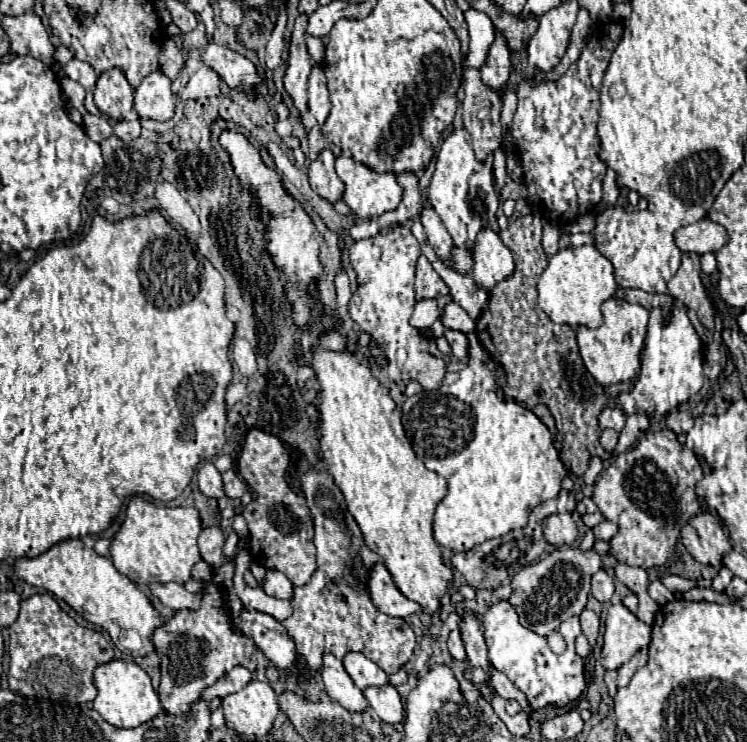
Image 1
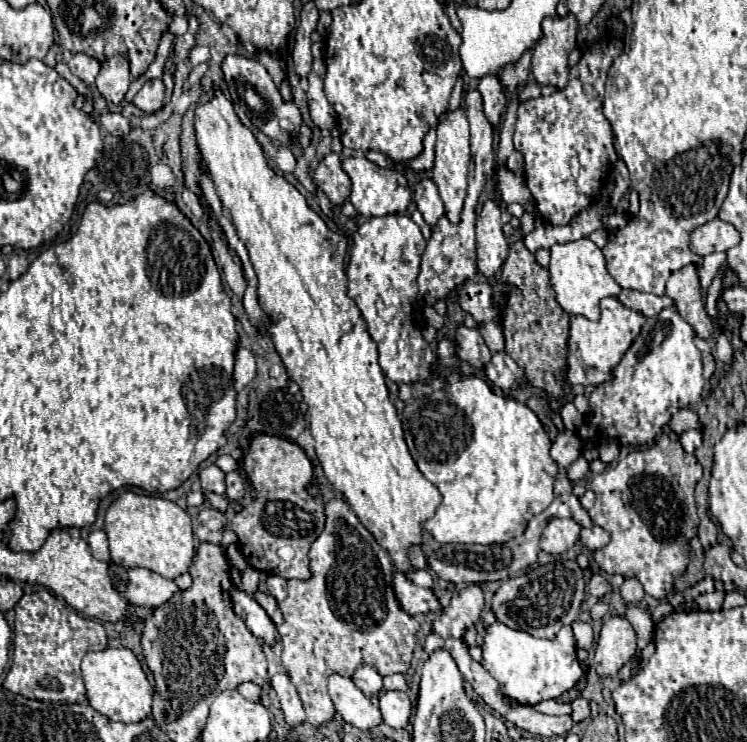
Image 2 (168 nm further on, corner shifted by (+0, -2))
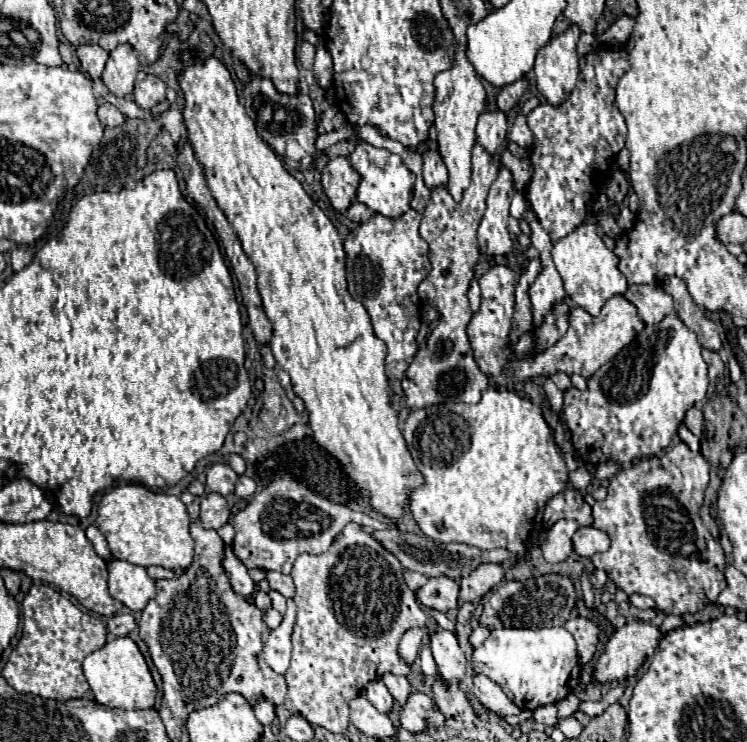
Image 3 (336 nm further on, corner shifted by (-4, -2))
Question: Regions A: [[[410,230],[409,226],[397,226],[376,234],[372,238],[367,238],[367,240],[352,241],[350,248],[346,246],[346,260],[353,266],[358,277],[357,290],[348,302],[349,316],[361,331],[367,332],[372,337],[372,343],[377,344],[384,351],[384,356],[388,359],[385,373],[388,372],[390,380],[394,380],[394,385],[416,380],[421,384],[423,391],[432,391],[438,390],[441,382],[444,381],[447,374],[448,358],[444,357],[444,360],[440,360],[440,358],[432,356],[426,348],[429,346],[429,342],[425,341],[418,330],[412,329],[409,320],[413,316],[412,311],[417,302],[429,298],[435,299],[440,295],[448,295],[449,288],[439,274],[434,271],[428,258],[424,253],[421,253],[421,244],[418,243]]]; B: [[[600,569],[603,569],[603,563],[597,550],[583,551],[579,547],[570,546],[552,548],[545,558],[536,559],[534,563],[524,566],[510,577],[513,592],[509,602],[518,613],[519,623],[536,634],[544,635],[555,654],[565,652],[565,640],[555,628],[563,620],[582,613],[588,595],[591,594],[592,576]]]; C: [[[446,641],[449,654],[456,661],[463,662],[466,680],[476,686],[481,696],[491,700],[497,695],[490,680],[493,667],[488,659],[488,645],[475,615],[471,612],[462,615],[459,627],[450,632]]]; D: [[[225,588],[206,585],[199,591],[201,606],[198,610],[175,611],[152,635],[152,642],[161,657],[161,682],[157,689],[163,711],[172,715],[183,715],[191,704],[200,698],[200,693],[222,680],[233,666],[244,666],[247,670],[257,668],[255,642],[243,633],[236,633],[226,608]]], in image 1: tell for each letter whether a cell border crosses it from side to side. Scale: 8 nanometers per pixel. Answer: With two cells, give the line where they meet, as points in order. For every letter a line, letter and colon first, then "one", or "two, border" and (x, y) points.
A: two, border (421, 253), (416, 260), (414, 269), (414, 299), (416, 303)
B: one
C: two, border (459, 627), (465, 651), (463, 661)
D: one

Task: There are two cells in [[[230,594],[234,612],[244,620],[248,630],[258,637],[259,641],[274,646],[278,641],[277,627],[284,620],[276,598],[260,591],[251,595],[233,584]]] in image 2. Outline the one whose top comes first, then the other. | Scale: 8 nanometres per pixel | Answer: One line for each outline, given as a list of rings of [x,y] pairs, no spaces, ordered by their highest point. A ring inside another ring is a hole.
[[[233,584],[230,594],[234,612],[244,620],[248,630],[258,637],[259,641],[274,646],[278,641],[277,626],[269,620],[268,614],[256,602],[254,595],[246,593],[244,589],[238,589]]]
[[[260,591],[254,593],[254,599],[262,608],[264,608],[266,614],[268,614],[269,620],[272,620],[273,624],[277,627],[282,624],[284,617],[282,616],[282,612],[280,612],[280,607],[278,607],[278,601],[274,596],[267,593],[264,594]]]

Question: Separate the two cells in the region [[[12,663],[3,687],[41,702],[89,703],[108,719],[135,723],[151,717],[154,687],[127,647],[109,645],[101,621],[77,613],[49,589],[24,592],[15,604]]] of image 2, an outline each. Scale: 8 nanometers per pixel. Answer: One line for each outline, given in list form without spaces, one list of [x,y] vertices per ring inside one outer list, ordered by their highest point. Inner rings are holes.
[[[49,589],[34,592],[24,592],[22,598],[15,604],[15,620],[12,628],[12,647],[14,654],[12,663],[3,687],[13,694],[41,702],[81,704],[87,701],[86,687],[81,676],[82,658],[90,651],[101,651],[109,646],[107,632],[101,621],[88,619],[77,613],[67,603],[51,593]]]
[[[107,646],[101,651],[87,652],[81,661],[81,676],[86,687],[87,703],[108,719],[135,723],[151,717],[154,687],[142,670],[141,662],[127,647]]]

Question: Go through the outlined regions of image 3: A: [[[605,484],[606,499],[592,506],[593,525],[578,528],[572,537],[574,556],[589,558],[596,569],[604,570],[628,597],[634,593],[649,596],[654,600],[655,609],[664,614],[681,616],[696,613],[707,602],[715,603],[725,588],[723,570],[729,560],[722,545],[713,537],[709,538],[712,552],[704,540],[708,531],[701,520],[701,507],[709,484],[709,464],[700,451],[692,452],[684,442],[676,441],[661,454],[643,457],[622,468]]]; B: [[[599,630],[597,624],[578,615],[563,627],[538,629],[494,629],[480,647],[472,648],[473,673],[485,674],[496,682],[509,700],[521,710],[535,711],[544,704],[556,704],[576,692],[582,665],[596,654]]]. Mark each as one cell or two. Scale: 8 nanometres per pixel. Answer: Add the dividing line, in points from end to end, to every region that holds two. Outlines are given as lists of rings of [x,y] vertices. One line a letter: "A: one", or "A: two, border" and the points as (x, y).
A: two, border (592, 525), (601, 529), (608, 536), (610, 544), (606, 549), (594, 553), (589, 558)
B: two, border (562, 627), (574, 638), (578, 661), (581, 665)

